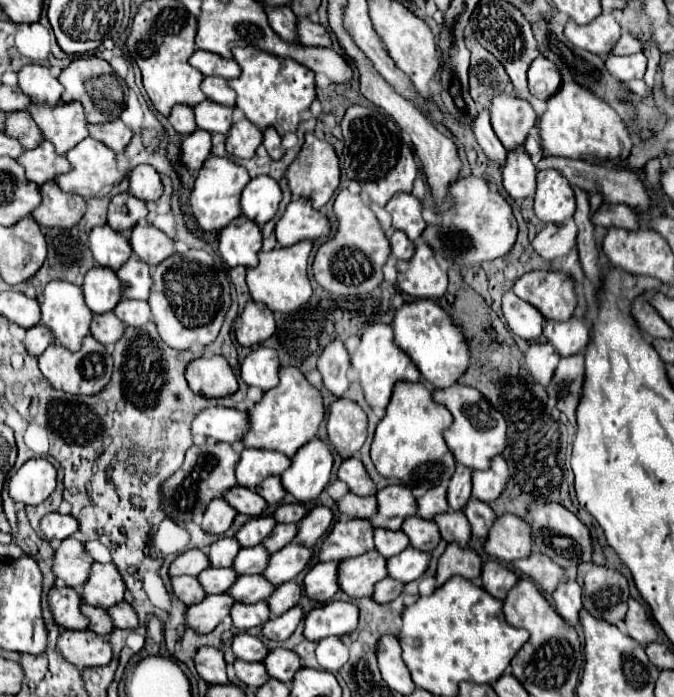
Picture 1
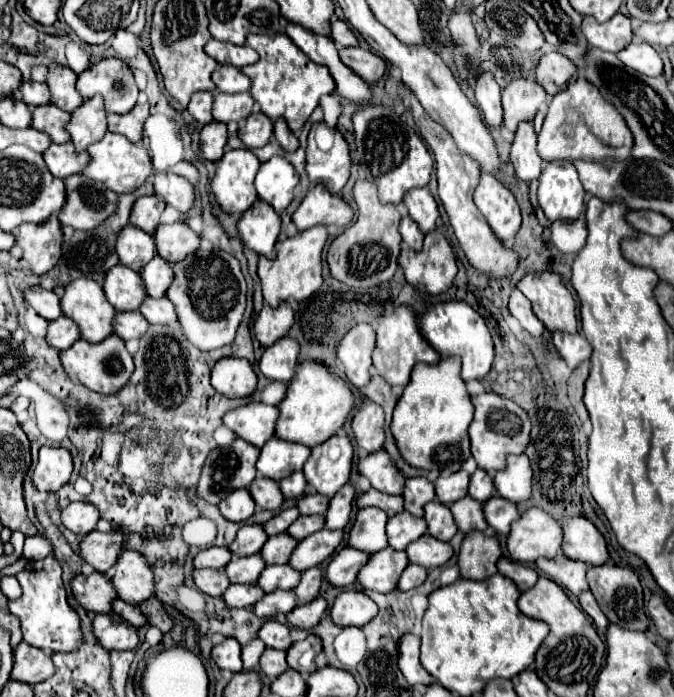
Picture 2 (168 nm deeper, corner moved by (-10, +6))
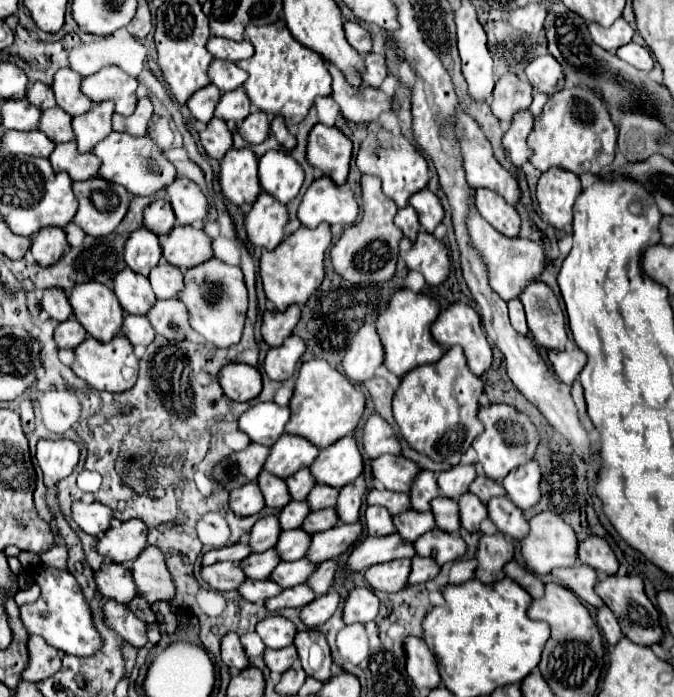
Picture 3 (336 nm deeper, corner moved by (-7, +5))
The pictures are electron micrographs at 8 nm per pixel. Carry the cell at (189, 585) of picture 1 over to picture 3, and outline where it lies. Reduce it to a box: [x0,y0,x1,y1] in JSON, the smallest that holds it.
[201,562,245,592]

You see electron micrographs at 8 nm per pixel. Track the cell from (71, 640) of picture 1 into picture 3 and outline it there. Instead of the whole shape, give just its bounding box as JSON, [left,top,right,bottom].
[103,600,147,648]

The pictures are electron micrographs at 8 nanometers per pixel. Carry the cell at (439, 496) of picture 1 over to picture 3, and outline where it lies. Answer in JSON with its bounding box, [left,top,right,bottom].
[437,464,477,500]

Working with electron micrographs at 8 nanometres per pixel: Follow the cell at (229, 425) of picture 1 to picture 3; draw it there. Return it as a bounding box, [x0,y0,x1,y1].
[239,402,289,448]

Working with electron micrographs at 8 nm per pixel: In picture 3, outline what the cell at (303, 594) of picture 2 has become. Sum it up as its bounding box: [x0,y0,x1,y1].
[305,560,339,596]

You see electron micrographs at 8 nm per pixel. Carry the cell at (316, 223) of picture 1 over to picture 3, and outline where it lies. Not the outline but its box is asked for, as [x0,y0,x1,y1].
[297,178,359,226]

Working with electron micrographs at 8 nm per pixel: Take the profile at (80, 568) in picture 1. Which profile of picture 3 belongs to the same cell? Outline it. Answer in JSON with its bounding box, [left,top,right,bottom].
[95,520,147,564]

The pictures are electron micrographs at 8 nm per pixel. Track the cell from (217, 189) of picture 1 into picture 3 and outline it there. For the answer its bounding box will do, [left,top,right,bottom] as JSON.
[219,148,261,208]

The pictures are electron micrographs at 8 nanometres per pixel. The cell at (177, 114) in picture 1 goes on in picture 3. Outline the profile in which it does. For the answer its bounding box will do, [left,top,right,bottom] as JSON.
[187,84,221,124]

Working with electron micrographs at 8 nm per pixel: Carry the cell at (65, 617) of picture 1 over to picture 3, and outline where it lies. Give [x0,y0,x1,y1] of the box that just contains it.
[95,564,135,604]

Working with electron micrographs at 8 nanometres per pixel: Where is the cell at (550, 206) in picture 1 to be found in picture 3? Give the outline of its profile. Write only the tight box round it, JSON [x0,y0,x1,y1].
[537,168,579,230]

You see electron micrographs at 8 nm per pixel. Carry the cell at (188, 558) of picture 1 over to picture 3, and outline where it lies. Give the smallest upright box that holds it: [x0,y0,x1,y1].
[203,544,251,566]

